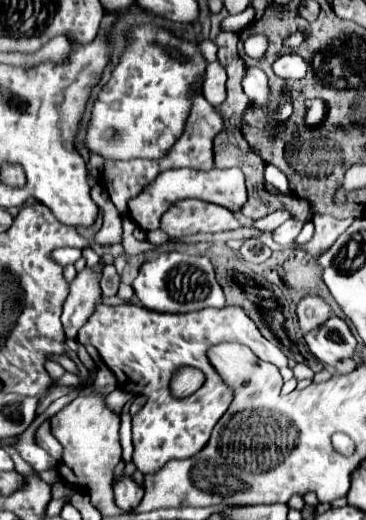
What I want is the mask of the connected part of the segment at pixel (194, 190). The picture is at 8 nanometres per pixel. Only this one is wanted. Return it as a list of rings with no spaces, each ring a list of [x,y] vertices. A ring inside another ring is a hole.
[[[177,168],[177,170],[167,170],[165,174],[159,174],[151,186],[147,186],[139,196],[131,198],[129,202],[129,216],[131,220],[145,232],[157,230],[163,212],[177,200],[183,198],[197,198],[205,202],[213,202],[219,206],[225,206],[231,212],[241,212],[243,204],[247,202],[247,190],[245,190],[245,178],[239,168],[227,168],[219,170],[213,168],[209,172],[199,172],[191,168]]]

